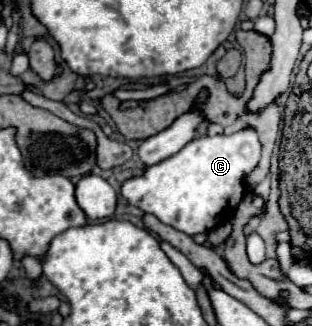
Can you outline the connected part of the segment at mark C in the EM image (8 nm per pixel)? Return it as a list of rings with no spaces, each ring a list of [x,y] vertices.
[[[243,128],[231,136],[201,136],[167,160],[145,168],[143,176],[129,178],[123,184],[121,194],[129,204],[157,216],[163,224],[195,236],[199,232],[209,232],[231,218],[239,202],[245,198],[245,176],[259,164],[259,156],[259,136],[253,128]]]

